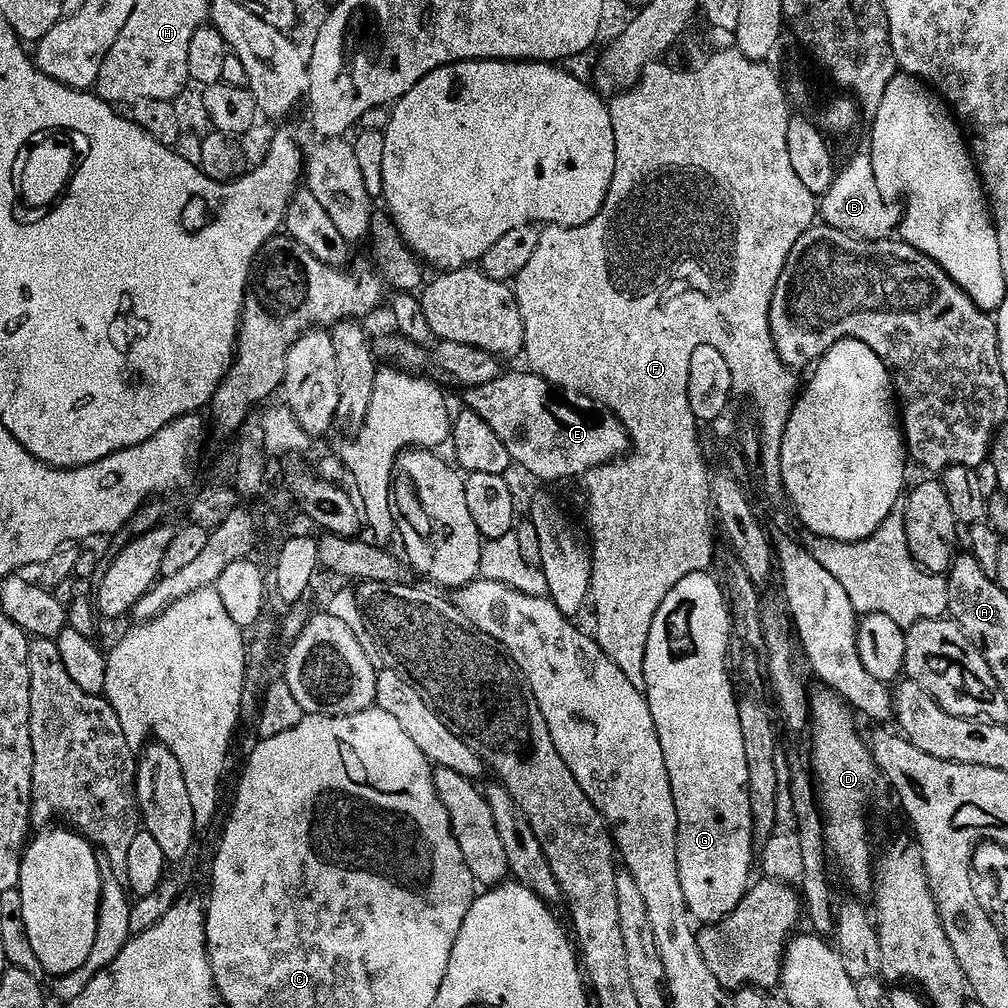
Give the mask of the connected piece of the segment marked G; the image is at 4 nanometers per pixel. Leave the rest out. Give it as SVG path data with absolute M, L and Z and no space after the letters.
M692 572L686 578L682 578L682 582L678 582L678 586L674 586L674 590L670 590L670 594L666 594L658 614L654 614L654 626L650 626L650 638L646 646L645 686L643 691L648 698L650 714L654 714L654 722L658 730L658 742L662 742L662 758L666 758L666 770L674 794L674 806L678 810L678 878L682 878L682 894L686 894L688 913L704 926L717 924L719 920L726 919L736 909L738 902L742 902L742 898L747 894L750 881L753 879L752 864L754 868L745 739L742 738L741 723L739 721L738 696L736 692L732 693L732 680L728 677L728 652L724 648L716 648L716 624L726 623L727 625L729 620L729 601L726 599L726 592L720 588L716 577L708 572Z

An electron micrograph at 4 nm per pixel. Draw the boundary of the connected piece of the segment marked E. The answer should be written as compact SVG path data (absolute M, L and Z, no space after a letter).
M531 370L501 374L494 382L486 382L486 386L467 389L467 411L478 414L498 438L502 438L502 446L510 450L513 465L530 470L542 482L548 480L568 480L571 476L583 477L591 468L616 462L629 451L630 441L624 424L613 412L597 404L589 396L577 392L565 392L554 388L542 377Z

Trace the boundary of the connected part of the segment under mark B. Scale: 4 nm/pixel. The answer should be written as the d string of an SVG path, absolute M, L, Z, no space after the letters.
M871 155L856 156L844 169L835 173L835 180L827 193L818 200L818 216L829 228L844 232L862 240L884 242L894 232L894 220L888 217L884 195L878 190L878 178L874 178Z

